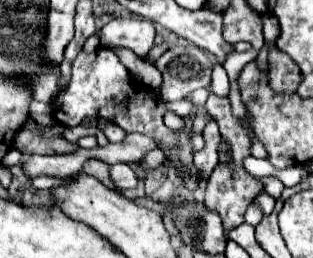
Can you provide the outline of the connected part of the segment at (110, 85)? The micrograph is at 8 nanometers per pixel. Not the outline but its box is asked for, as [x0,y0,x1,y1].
[52,48,192,150]

